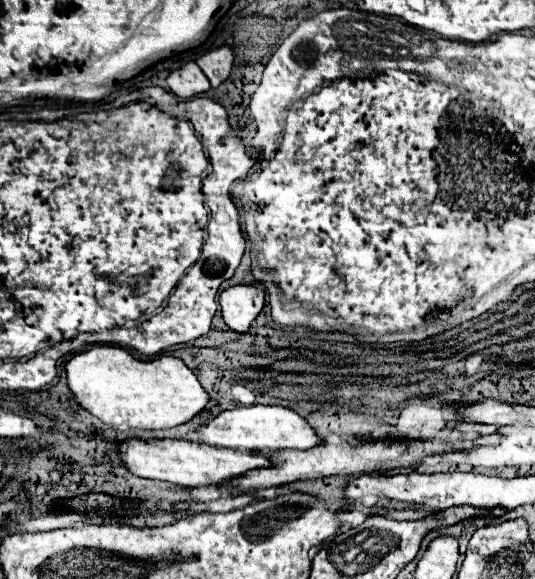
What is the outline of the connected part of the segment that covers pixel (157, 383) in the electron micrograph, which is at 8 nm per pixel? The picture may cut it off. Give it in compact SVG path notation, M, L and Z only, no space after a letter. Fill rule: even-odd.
M94 346L76 354L66 364L66 372L78 404L112 426L138 430L172 428L192 420L208 402L208 394L194 372L174 356L140 360L124 348Z

